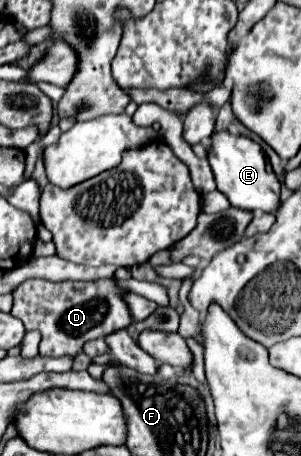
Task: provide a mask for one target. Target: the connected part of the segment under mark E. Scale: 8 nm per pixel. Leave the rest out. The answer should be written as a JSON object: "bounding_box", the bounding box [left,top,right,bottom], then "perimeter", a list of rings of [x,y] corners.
{"bounding_box":[208,132,280,214],"perimeter":[[[218,132],[212,136],[208,162],[212,166],[218,190],[230,200],[234,208],[248,212],[260,210],[270,214],[276,214],[280,210],[280,182],[270,166],[270,160],[254,140],[246,136],[234,136],[230,132]]]}

